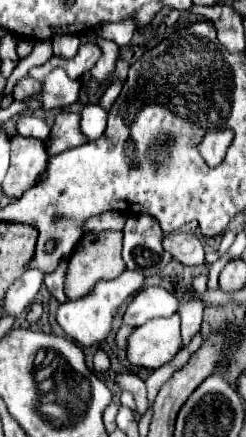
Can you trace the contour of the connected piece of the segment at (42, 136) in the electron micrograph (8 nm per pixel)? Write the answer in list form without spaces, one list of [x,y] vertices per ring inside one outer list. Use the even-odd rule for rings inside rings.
[[[26,114],[18,116],[16,130],[22,136],[34,136],[38,140],[46,140],[46,136],[50,134],[50,126],[44,120],[40,120],[36,116],[26,116]]]

